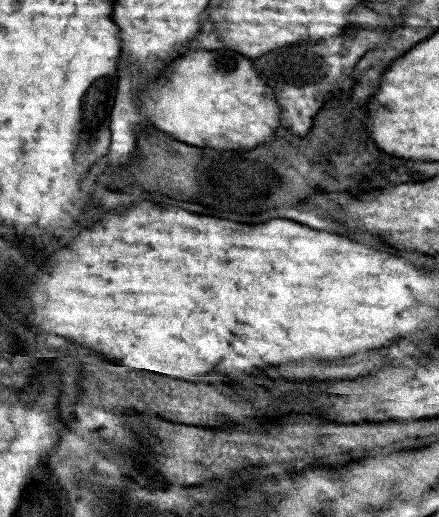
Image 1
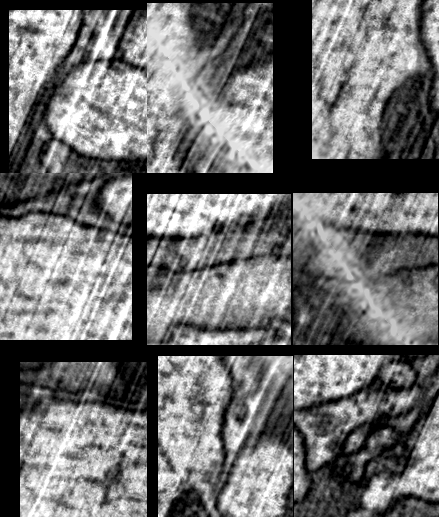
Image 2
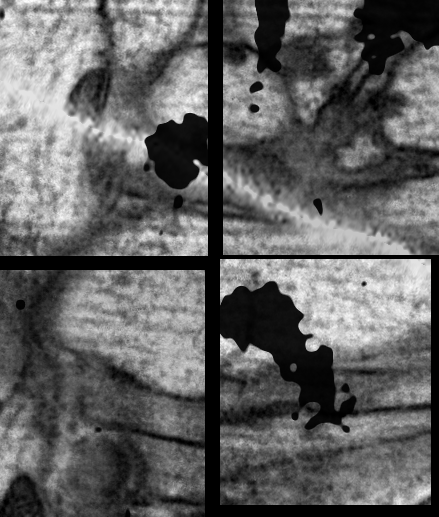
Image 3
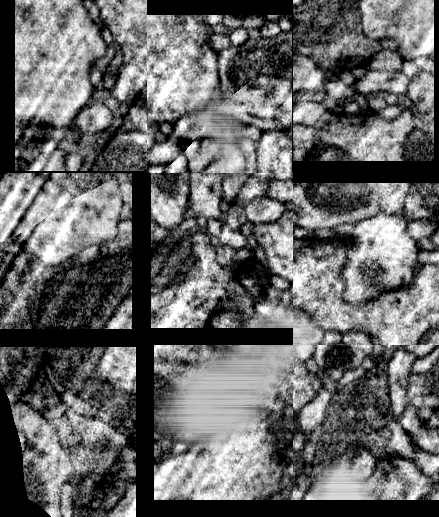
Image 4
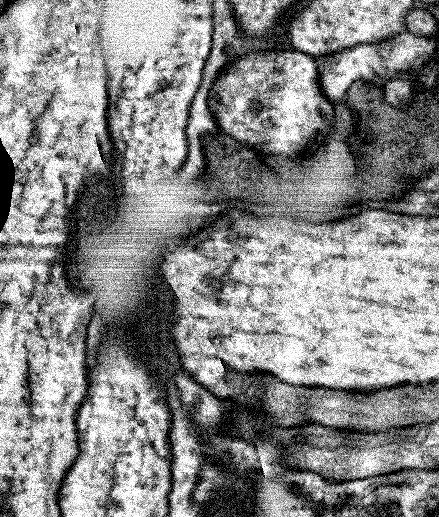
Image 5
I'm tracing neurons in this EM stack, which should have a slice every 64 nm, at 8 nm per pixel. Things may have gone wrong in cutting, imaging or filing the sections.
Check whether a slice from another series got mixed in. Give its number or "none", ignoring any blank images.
4

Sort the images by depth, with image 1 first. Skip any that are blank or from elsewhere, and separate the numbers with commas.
1, 3, 2, 5

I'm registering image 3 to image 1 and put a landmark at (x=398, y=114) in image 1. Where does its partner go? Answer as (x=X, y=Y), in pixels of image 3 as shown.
(x=405, y=107)

